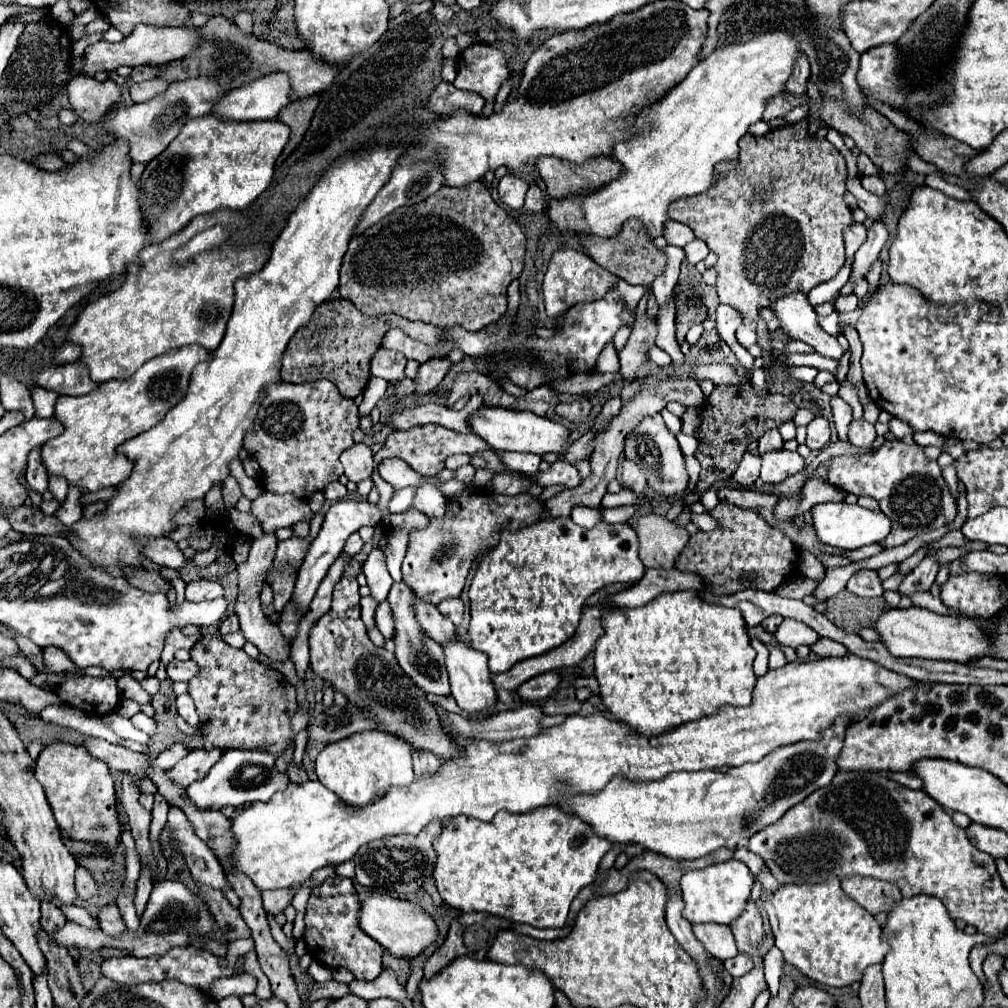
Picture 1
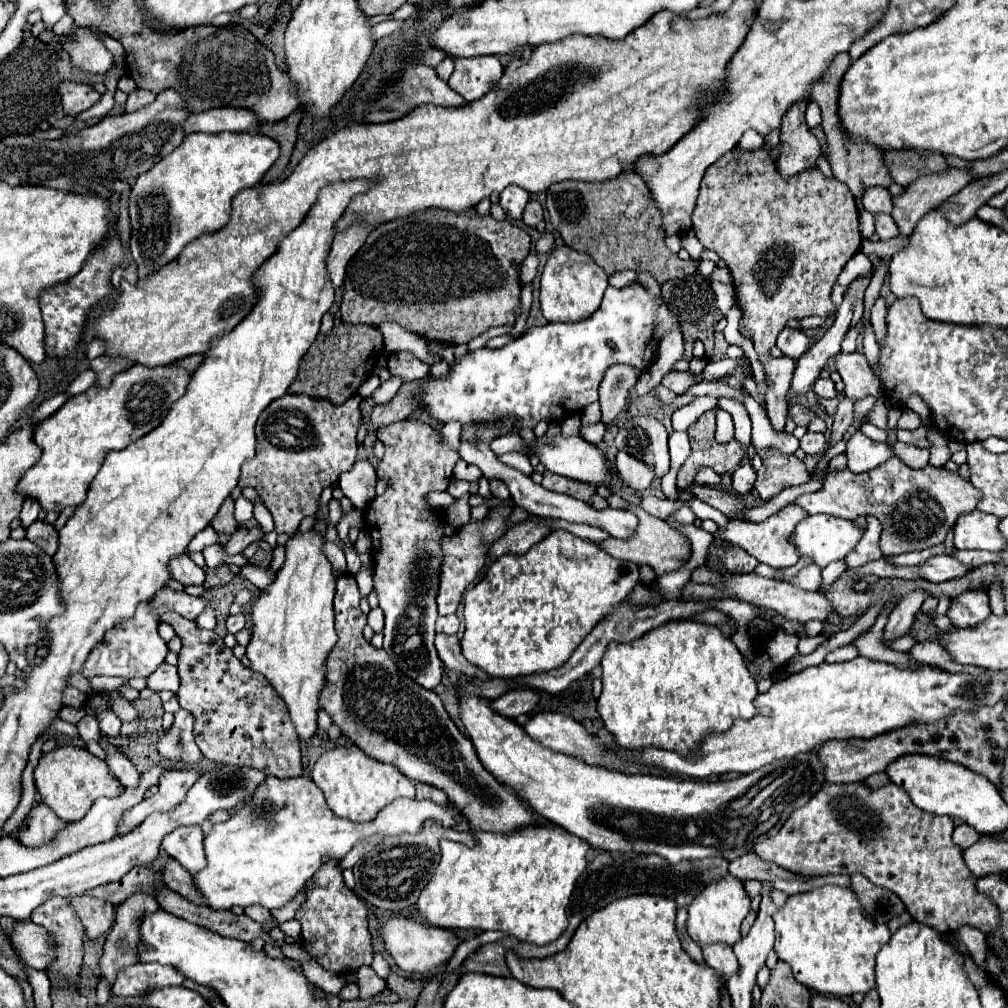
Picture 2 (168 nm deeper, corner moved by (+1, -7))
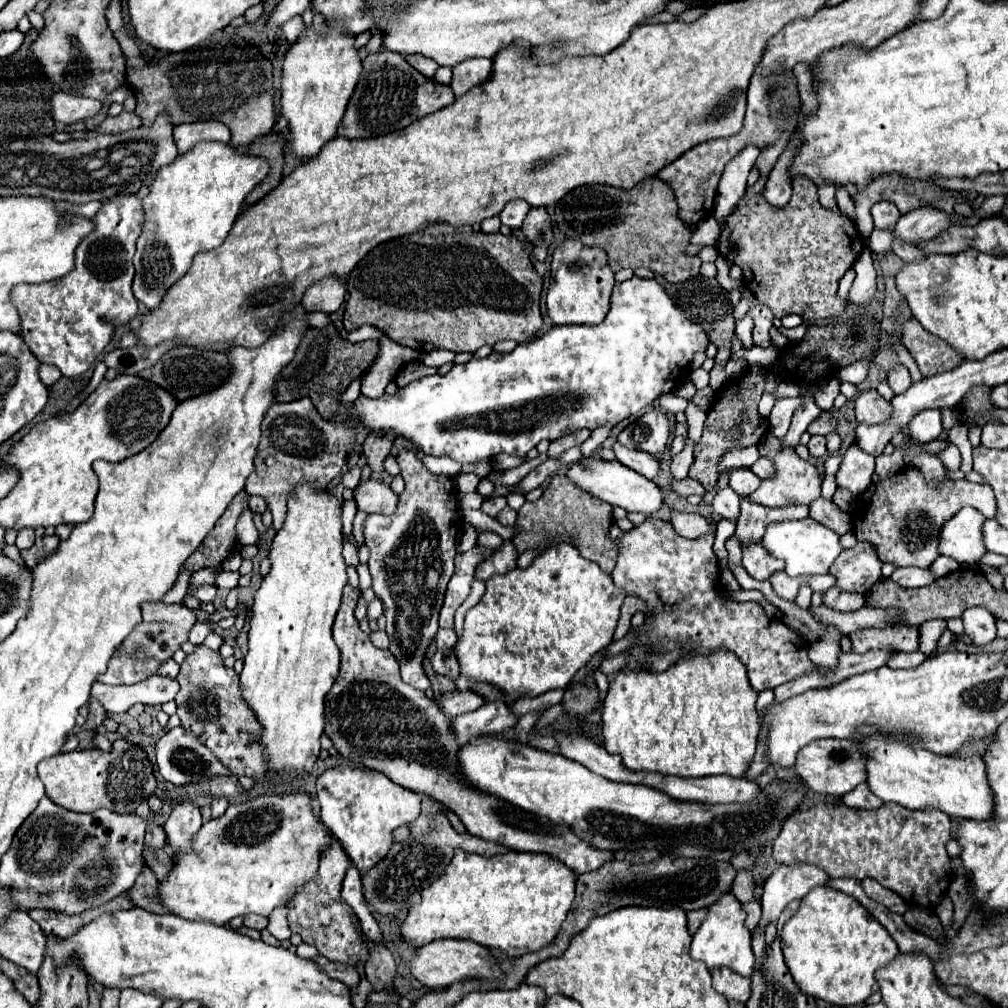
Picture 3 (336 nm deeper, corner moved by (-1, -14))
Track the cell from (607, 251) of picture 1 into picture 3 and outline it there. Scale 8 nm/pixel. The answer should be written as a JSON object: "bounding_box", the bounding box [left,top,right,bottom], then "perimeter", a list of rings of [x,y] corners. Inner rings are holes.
{"bounding_box":[554,178,700,284],"perimeter":[[[654,178],[642,180],[630,190],[610,188],[610,186],[580,186],[568,192],[554,210],[556,226],[574,240],[586,246],[598,246],[606,252],[612,272],[622,268],[648,268],[654,274],[662,274],[666,282],[678,284],[692,276],[698,276],[700,258],[688,256],[684,248],[688,246],[692,230],[678,220],[678,204],[670,186]]]}

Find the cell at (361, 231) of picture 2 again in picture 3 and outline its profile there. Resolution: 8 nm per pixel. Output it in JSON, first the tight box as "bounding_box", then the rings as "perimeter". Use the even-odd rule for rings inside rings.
{"bounding_box":[302,276,346,312],"perimeter":[[[326,276],[318,282],[314,282],[302,298],[302,306],[308,312],[336,312],[346,296],[346,284],[340,276]]]}

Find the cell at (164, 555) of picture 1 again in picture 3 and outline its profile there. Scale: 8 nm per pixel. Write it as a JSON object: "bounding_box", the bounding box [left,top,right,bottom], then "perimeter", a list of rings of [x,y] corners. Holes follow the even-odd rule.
{"bounding_box":[192,586,216,602],"perimeter":[[[202,586],[202,588],[192,588],[194,592],[194,598],[198,598],[200,602],[212,602],[214,596],[216,596],[216,586]]]}

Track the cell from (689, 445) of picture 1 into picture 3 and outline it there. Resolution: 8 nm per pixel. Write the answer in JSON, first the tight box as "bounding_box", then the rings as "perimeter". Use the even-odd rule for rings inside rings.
{"bounding_box":[712,486,740,520],"perimeter":[[[726,486],[716,492],[712,506],[720,516],[728,520],[736,520],[740,514],[740,496],[730,486]]]}

